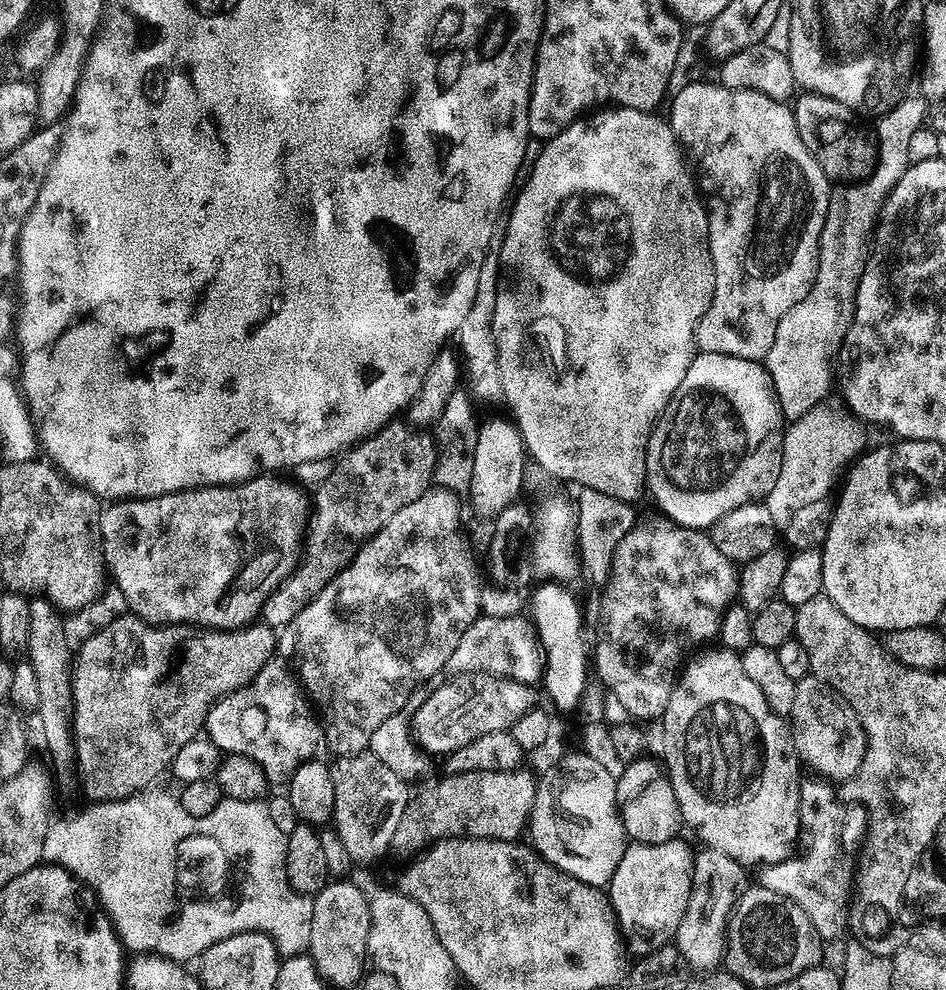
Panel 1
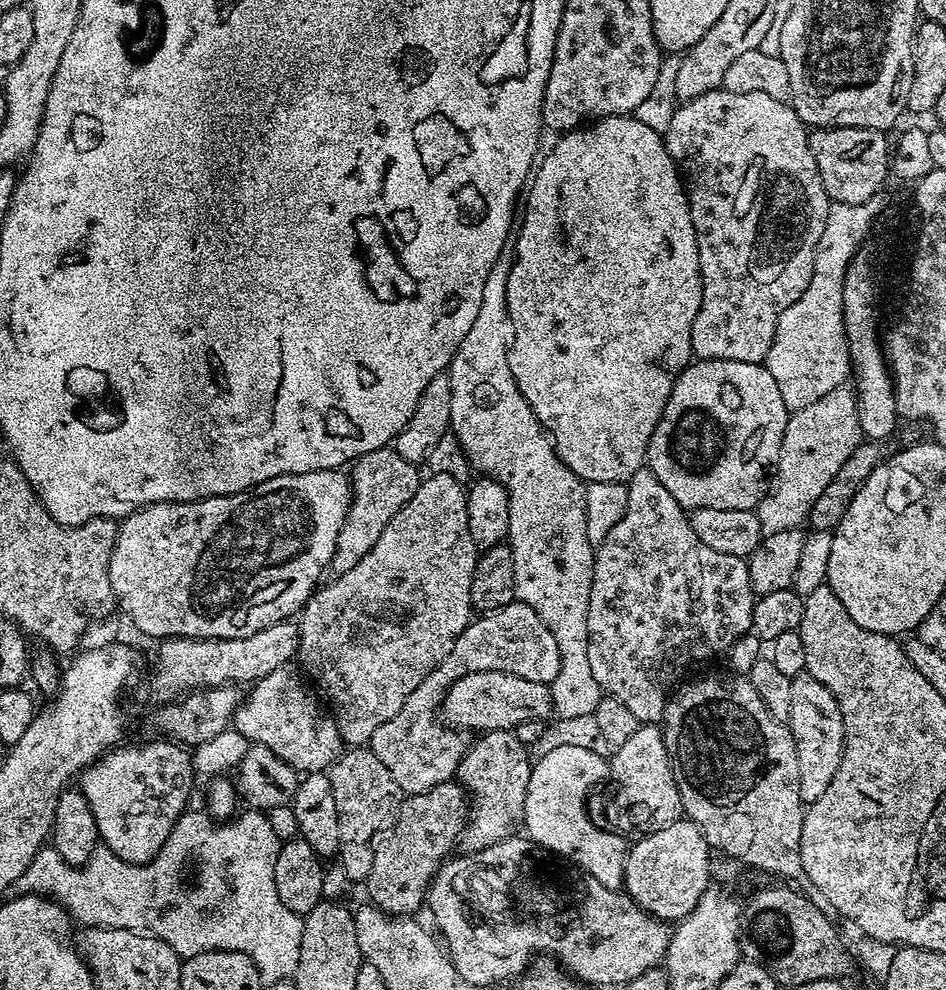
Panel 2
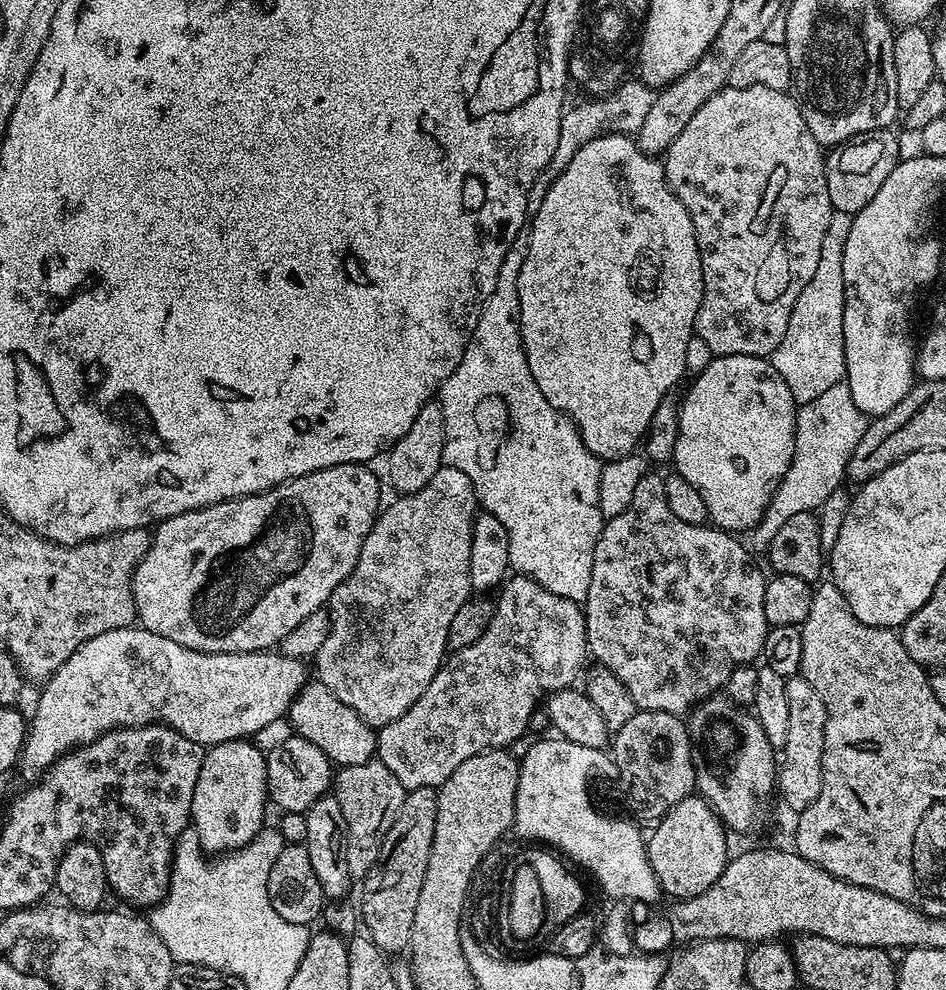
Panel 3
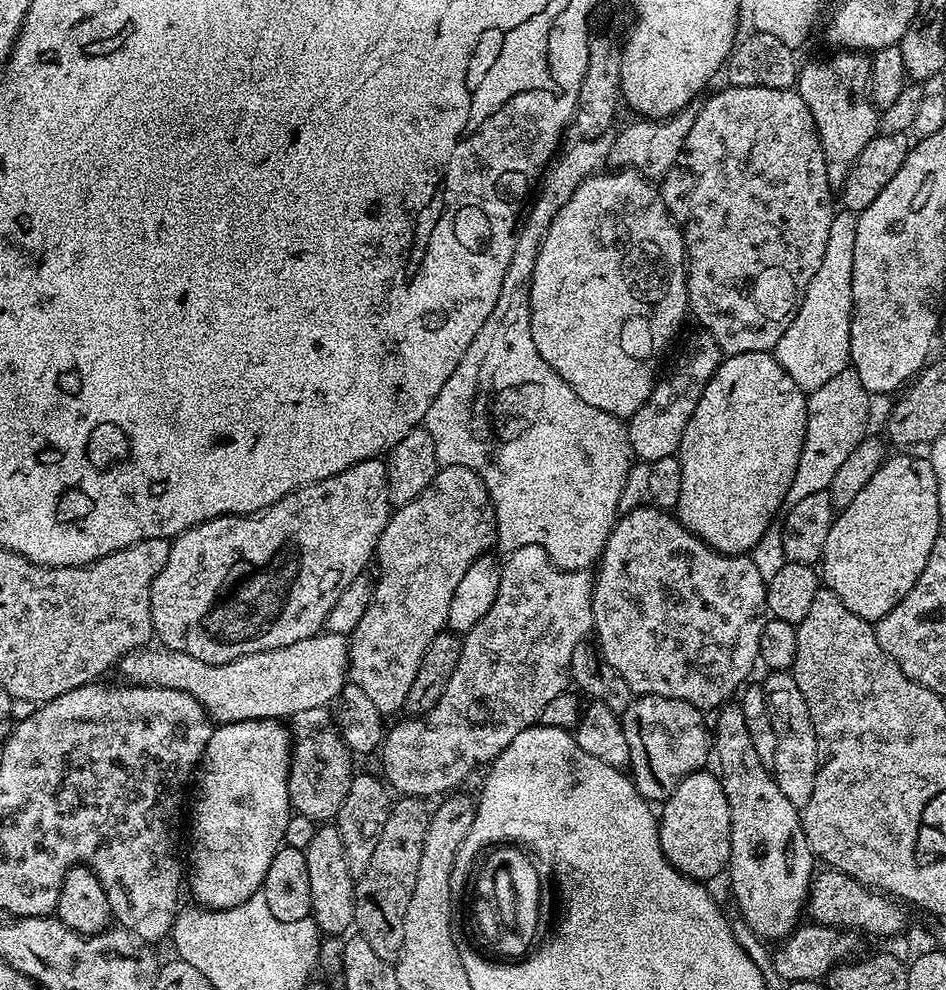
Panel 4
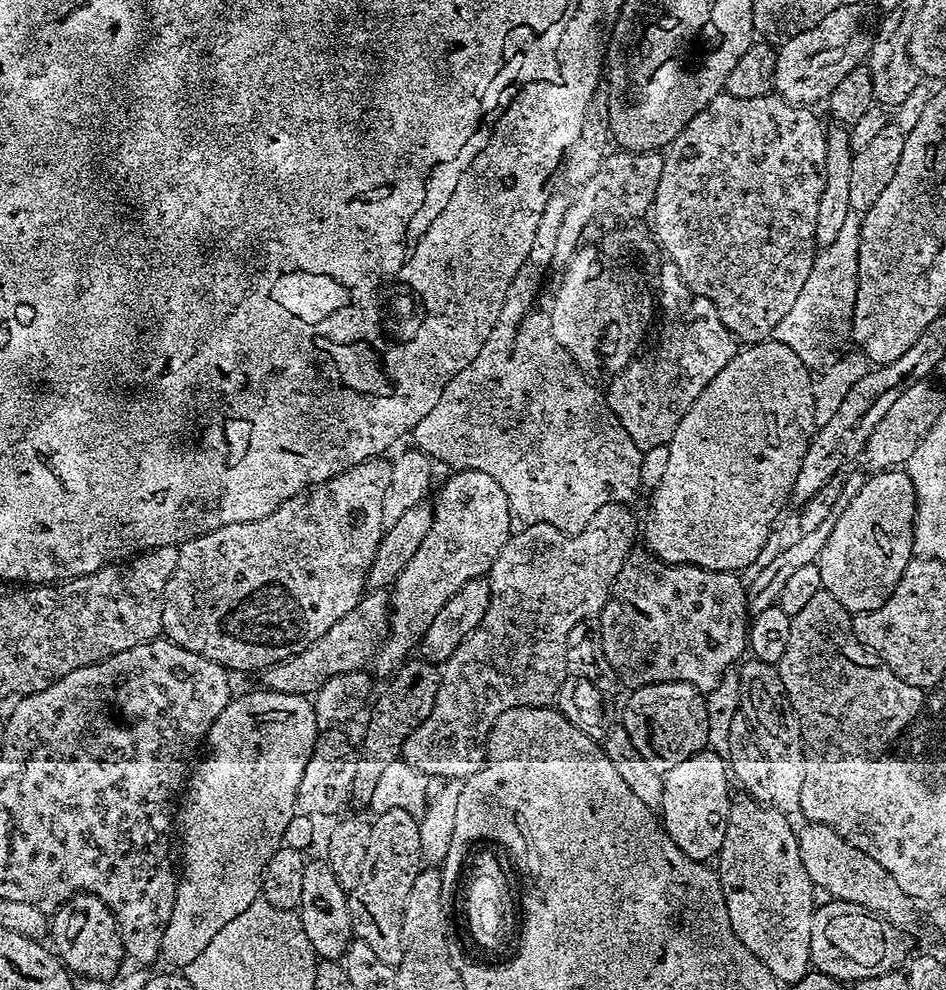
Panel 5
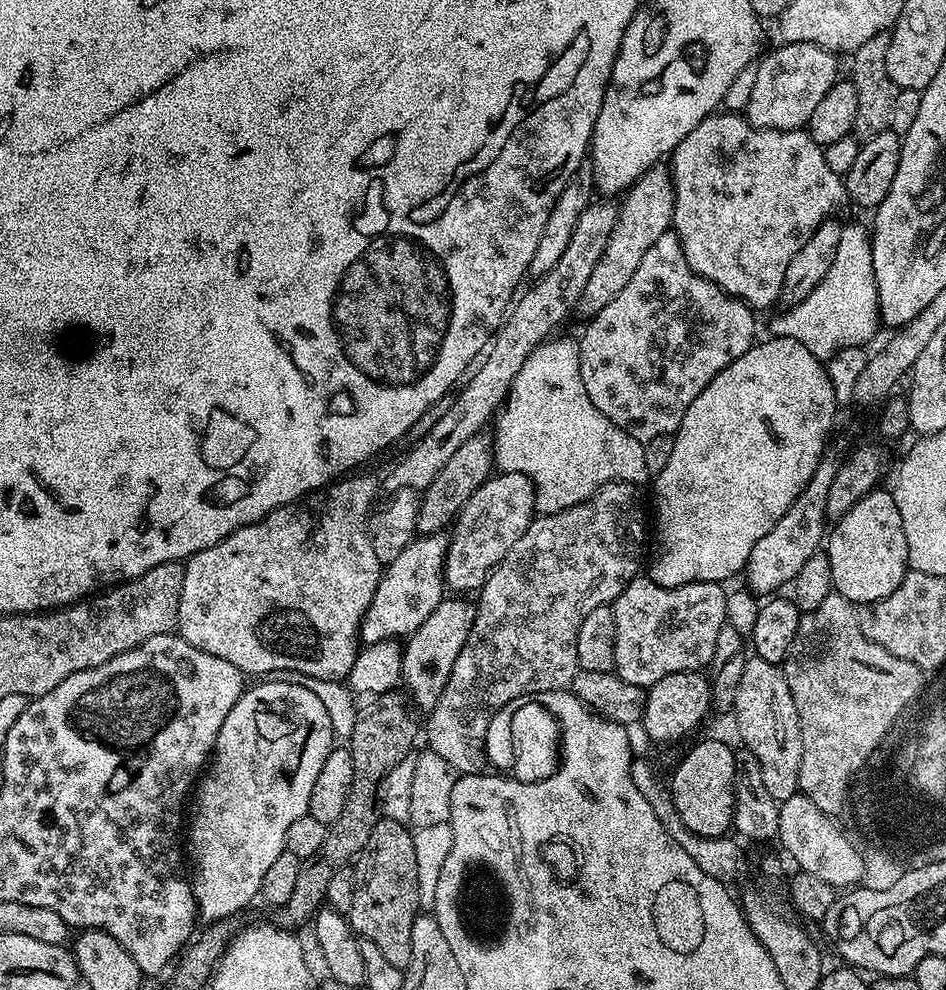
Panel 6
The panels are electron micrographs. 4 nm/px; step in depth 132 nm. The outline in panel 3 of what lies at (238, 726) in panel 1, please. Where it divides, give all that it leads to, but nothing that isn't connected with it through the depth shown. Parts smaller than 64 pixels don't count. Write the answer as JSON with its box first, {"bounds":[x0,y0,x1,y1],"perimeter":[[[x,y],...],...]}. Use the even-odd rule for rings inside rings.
{"bounds":[286,682,377,768],"perimeter":[[[309,682],[304,685],[289,706],[286,719],[295,735],[317,744],[333,765],[340,768],[358,766],[377,755],[377,729],[367,724],[354,710],[350,710],[346,702],[334,698],[334,694],[330,694],[330,690],[326,690],[326,686],[319,682]]]}

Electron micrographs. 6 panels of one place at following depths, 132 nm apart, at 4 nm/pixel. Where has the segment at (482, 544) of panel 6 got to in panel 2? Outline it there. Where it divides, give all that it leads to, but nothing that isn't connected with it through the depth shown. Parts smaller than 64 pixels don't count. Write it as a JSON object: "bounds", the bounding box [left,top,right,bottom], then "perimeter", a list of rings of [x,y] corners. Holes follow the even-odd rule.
{"bounds":[298,472,478,746],"perimeter":[[[432,472],[429,477],[421,479],[414,498],[390,518],[370,554],[354,570],[335,577],[333,584],[317,587],[298,616],[299,667],[321,693],[328,695],[327,703],[336,707],[334,719],[348,746],[367,745],[374,730],[402,710],[402,702],[450,654],[474,616],[470,588],[478,549],[470,538],[466,518],[468,493],[450,474]]]}

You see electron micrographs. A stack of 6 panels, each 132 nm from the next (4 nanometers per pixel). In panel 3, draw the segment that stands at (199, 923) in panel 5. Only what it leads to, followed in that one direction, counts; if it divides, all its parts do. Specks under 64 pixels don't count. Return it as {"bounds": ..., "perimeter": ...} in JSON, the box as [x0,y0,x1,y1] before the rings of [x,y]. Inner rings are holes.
{"bounds":[190,738,269,854],"perimeter":[[[239,738],[211,745],[205,751],[204,761],[198,774],[198,782],[194,786],[192,815],[190,817],[191,827],[195,828],[205,853],[224,852],[220,854],[231,854],[251,842],[265,823],[264,803],[267,805],[269,800],[268,761],[265,753],[251,739]]]}

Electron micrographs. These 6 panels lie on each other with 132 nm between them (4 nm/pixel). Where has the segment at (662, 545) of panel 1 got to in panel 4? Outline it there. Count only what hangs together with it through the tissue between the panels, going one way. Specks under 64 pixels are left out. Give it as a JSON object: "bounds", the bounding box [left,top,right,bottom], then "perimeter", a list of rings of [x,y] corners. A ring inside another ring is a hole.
{"bounds":[592,506,770,710],"perimeter":[[[647,506],[632,509],[617,519],[612,533],[608,535],[604,554],[598,561],[599,568],[600,573],[595,573],[592,590],[594,636],[597,636],[595,639],[598,641],[601,656],[606,662],[610,662],[610,666],[614,666],[614,670],[618,670],[618,674],[622,674],[622,678],[626,678],[626,686],[630,686],[633,694],[636,696],[678,698],[682,702],[690,702],[701,710],[709,710],[708,708],[716,710],[729,703],[741,691],[742,685],[749,679],[747,676],[751,674],[752,667],[757,667],[760,658],[762,626],[770,616],[766,602],[766,594],[768,593],[766,576],[762,568],[755,564],[751,555],[724,556],[721,552],[716,552],[706,542],[699,540],[690,530],[682,527],[680,521],[671,511]]]}

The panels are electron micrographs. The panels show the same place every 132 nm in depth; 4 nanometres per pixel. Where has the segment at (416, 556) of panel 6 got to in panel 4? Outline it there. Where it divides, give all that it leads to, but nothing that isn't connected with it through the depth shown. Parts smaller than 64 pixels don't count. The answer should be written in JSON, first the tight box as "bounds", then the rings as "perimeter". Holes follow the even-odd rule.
{"bounds":[118,631,349,724],"perimeter":[[[329,631],[305,640],[299,640],[290,646],[282,646],[278,650],[266,650],[258,654],[250,654],[225,664],[198,662],[198,658],[190,658],[190,654],[182,654],[181,652],[148,651],[130,652],[120,661],[118,668],[119,671],[124,671],[123,679],[128,682],[153,684],[159,688],[177,688],[183,692],[188,692],[208,711],[209,717],[220,724],[233,724],[243,720],[283,721],[302,710],[314,710],[331,705],[331,700],[335,696],[337,699],[343,693],[344,685],[349,679],[349,637],[339,636]]]}

